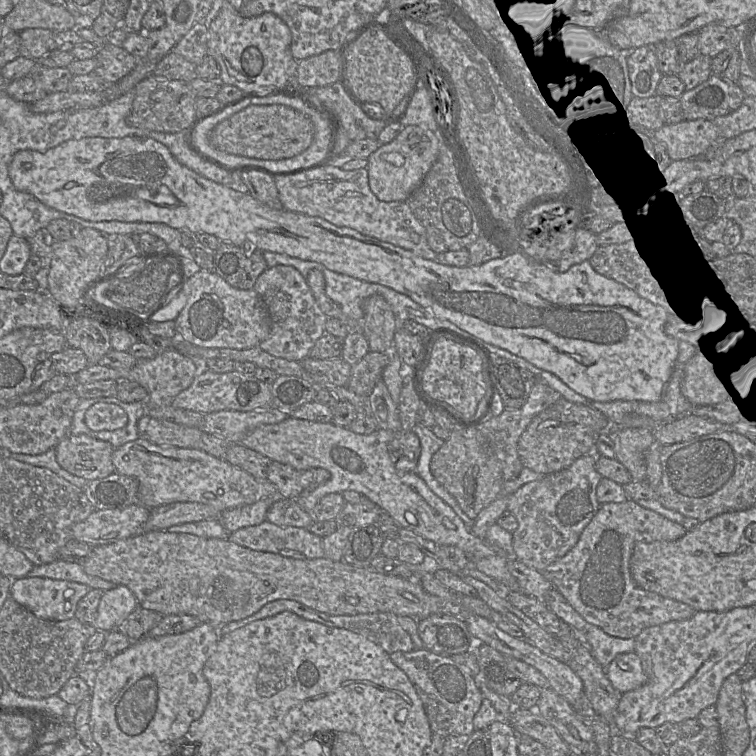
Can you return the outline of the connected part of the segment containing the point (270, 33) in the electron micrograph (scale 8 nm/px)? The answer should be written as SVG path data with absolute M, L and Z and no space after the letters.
M236 2L220 5L216 16L208 23L207 53L220 67L220 80L223 84L240 88L243 93L266 87L284 88L287 81L296 75L298 60L291 53L291 41L291 30L280 17L270 12L249 18L243 17L236 9Z

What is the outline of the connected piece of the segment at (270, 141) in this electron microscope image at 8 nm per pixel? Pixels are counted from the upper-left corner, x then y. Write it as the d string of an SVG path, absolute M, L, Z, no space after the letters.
M251 104L218 123L209 134L210 145L220 151L258 159L282 159L302 153L313 141L314 124L304 113L283 104Z

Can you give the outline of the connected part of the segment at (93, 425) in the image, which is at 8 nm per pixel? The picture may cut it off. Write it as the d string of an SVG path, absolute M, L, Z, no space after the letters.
M97 402L85 413L86 425L94 431L112 431L124 427L128 416L123 408L109 402Z

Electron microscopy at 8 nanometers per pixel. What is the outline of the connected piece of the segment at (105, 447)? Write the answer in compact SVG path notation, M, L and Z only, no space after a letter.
M85 434L67 435L55 447L58 464L69 473L87 481L102 479L113 472L114 447Z

